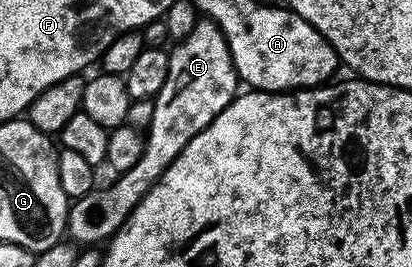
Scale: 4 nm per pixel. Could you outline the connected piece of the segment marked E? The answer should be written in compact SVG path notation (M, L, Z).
M198 18L195 29L191 29L191 33L180 39L174 47L177 48L169 51L167 81L163 81L163 89L159 89L157 98L151 103L153 116L149 119L149 135L147 131L144 136L145 148L139 161L135 161L135 165L131 165L131 169L120 172L114 183L109 183L106 187L94 186L91 193L72 200L69 208L67 235L74 244L101 242L104 244L112 239L113 234L127 221L127 217L133 212L135 205L139 205L139 201L143 201L143 197L151 189L151 185L155 185L155 181L159 181L159 177L163 177L167 165L171 165L171 161L175 161L175 157L179 157L179 153L183 153L183 149L189 144L191 137L195 137L200 131L207 129L207 125L211 125L211 121L215 121L215 117L219 117L222 109L232 99L237 98L239 94L237 70L233 64L225 34L212 19Z

